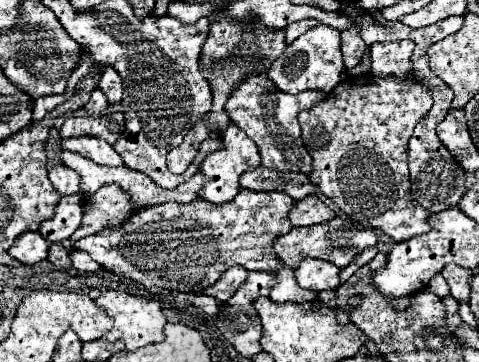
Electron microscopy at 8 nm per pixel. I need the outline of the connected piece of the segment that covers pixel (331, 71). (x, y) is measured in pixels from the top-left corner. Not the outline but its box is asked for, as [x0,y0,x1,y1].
[270,23,344,93]

